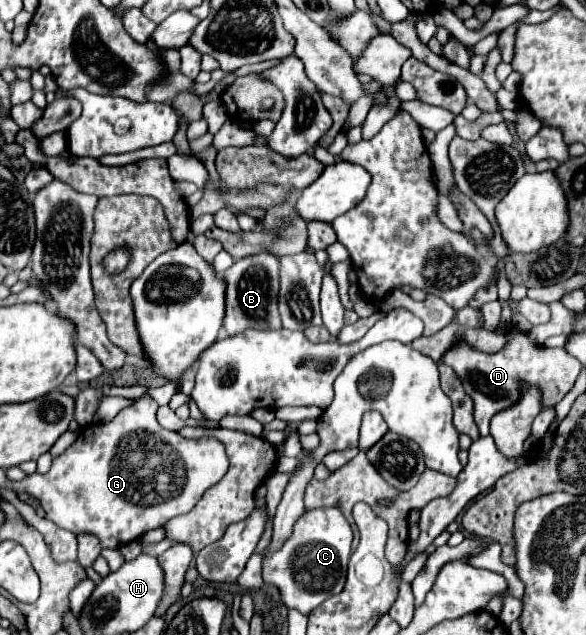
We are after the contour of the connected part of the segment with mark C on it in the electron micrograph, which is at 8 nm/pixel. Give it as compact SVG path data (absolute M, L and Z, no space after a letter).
M324 507L306 511L300 523L296 523L292 537L284 543L284 549L280 549L280 553L264 555L264 583L278 587L280 599L286 607L294 607L306 615L322 601L344 589L350 549L352 529L340 509Z

